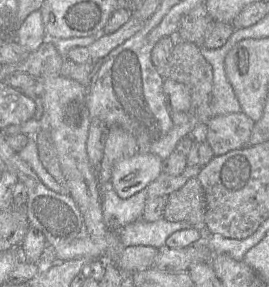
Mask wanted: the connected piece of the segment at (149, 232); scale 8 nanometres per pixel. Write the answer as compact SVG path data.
M112 185L100 187L101 207L103 221L108 230L117 233L124 247L145 246L161 249L164 247L167 238L175 232L194 228L186 222L169 222L163 218L154 222L145 222L141 218L147 191L142 190L127 200L120 199Z

